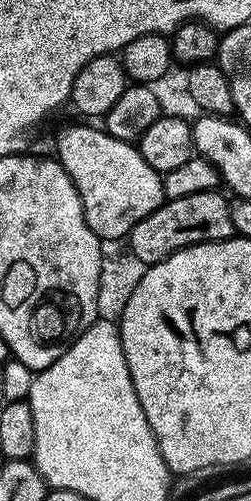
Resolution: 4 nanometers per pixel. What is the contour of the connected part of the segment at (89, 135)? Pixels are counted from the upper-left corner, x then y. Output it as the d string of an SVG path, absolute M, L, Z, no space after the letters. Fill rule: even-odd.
M78 121L71 127L66 127L58 135L58 152L56 158L62 167L72 177L76 189L80 193L80 201L84 209L84 217L98 238L103 241L109 239L125 240L137 223L144 221L148 213L152 213L166 199L162 188L162 175L139 153L134 143L125 143L112 137L101 126L89 127L89 122Z

